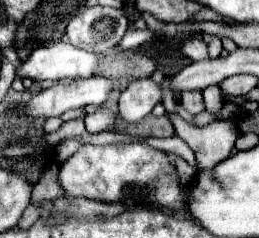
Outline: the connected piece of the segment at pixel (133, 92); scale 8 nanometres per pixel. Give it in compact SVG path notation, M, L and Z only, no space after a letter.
M150 78L146 80L132 80L120 94L118 108L120 116L126 122L138 122L146 114L152 112L152 108L162 102L162 90L158 84L154 84Z

